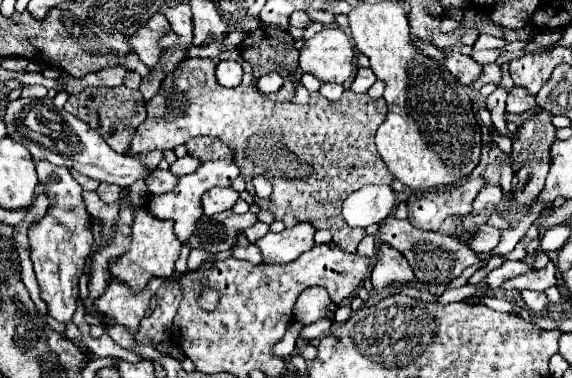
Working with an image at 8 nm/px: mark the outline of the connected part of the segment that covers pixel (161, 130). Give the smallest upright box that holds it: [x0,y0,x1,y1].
[129,51,393,253]

